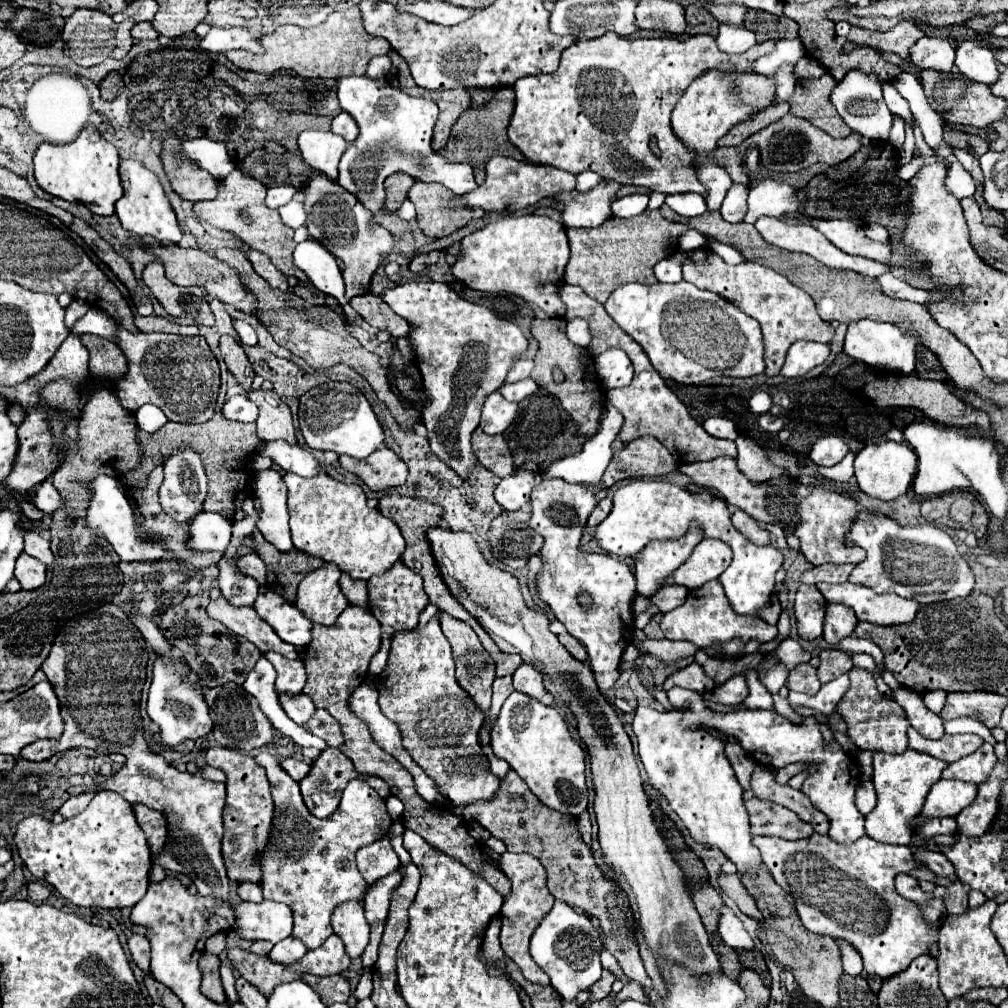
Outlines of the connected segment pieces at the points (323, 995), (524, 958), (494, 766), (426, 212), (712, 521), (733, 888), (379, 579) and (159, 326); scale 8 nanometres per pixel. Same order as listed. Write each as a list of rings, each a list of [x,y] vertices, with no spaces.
[[[303,976],[303,980],[319,994],[321,1002],[325,1006],[333,1004],[333,1002],[347,1002],[351,990],[349,990],[349,982],[343,976]]]
[[[505,852],[501,856],[499,866],[501,866],[503,874],[511,882],[511,892],[505,898],[503,908],[501,908],[501,922],[503,922],[503,928],[501,928],[501,946],[503,946],[503,952],[521,968],[523,976],[529,982],[547,986],[549,984],[547,974],[535,964],[535,960],[529,954],[529,938],[533,934],[533,928],[539,926],[539,922],[545,918],[545,914],[555,904],[553,896],[549,894],[549,890],[545,886],[545,868],[541,866],[539,860],[535,860],[529,854],[511,854],[511,852]]]
[[[485,744],[485,746],[483,746],[483,752],[485,752],[485,754],[487,754],[487,758],[489,758],[491,772],[493,772],[497,778],[503,778],[503,776],[507,774],[507,770],[509,770],[509,764],[507,764],[505,760],[497,758],[497,756],[493,754],[493,750],[491,750],[491,746],[489,746],[489,744]]]
[[[415,182],[407,198],[417,208],[417,226],[425,236],[443,238],[463,228],[467,222],[481,218],[485,212],[479,208],[443,208],[441,202],[459,198],[443,184]]]
[[[631,480],[621,486],[613,498],[611,514],[597,526],[595,538],[601,548],[621,558],[635,556],[653,540],[679,538],[687,532],[691,522],[697,522],[703,528],[706,538],[719,538],[733,550],[733,570],[741,570],[741,574],[749,574],[749,570],[763,570],[755,574],[755,582],[773,584],[775,572],[783,566],[783,554],[769,546],[757,546],[749,542],[741,532],[731,524],[731,512],[723,498],[713,496],[711,492],[689,492],[677,484],[665,480]]]
[[[719,874],[719,886],[721,890],[739,906],[739,910],[747,916],[753,916],[757,920],[763,920],[761,912],[755,906],[755,900],[747,894],[747,890],[743,888],[741,880],[737,874]]]
[[[395,562],[385,574],[373,576],[371,580],[367,580],[367,590],[369,590],[367,610],[379,620],[381,630],[383,630],[381,648],[371,658],[371,664],[369,664],[369,674],[377,676],[385,668],[385,664],[387,664],[387,656],[389,656],[389,646],[391,646],[393,632],[417,628],[417,618],[423,612],[423,608],[427,606],[429,598],[427,598],[427,594],[423,590],[423,578],[417,572],[413,572],[411,568],[407,568],[403,562]]]
[[[135,314],[135,326],[141,332],[173,332],[173,334],[181,334],[181,326],[167,320],[167,318],[159,318],[155,314],[151,316],[139,316]]]

